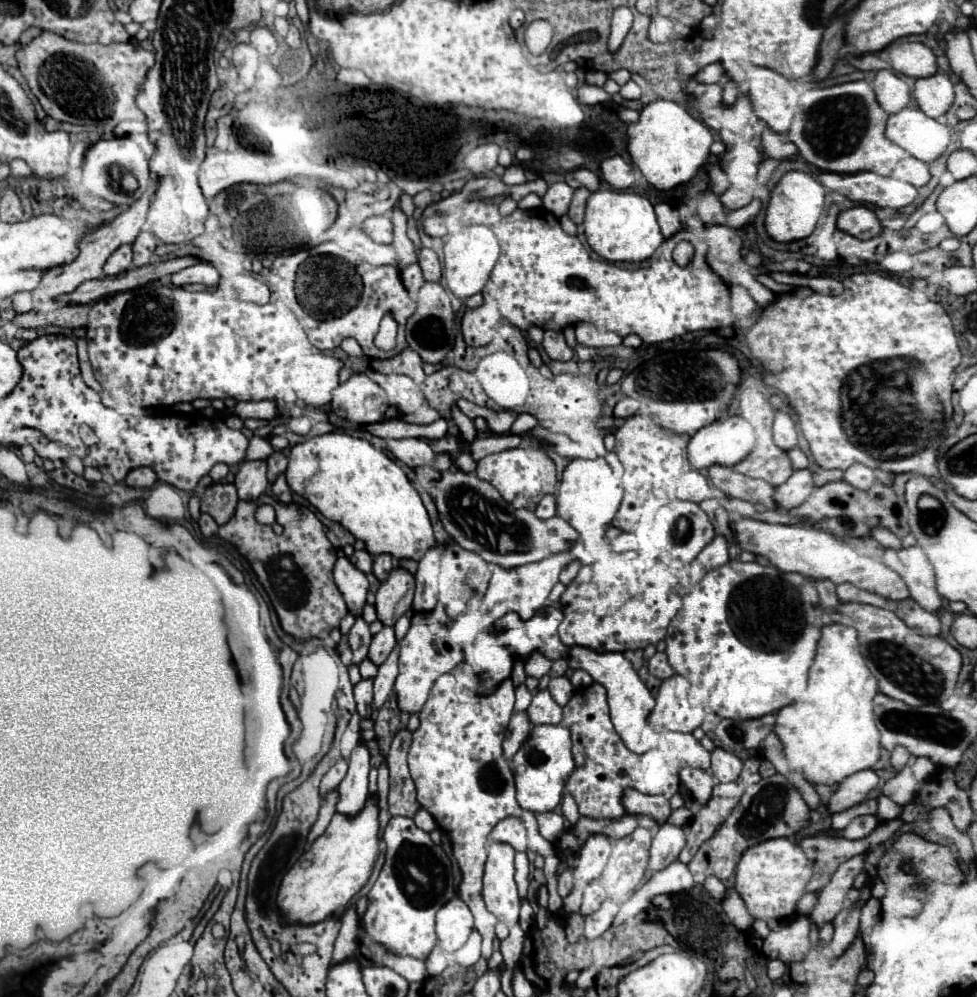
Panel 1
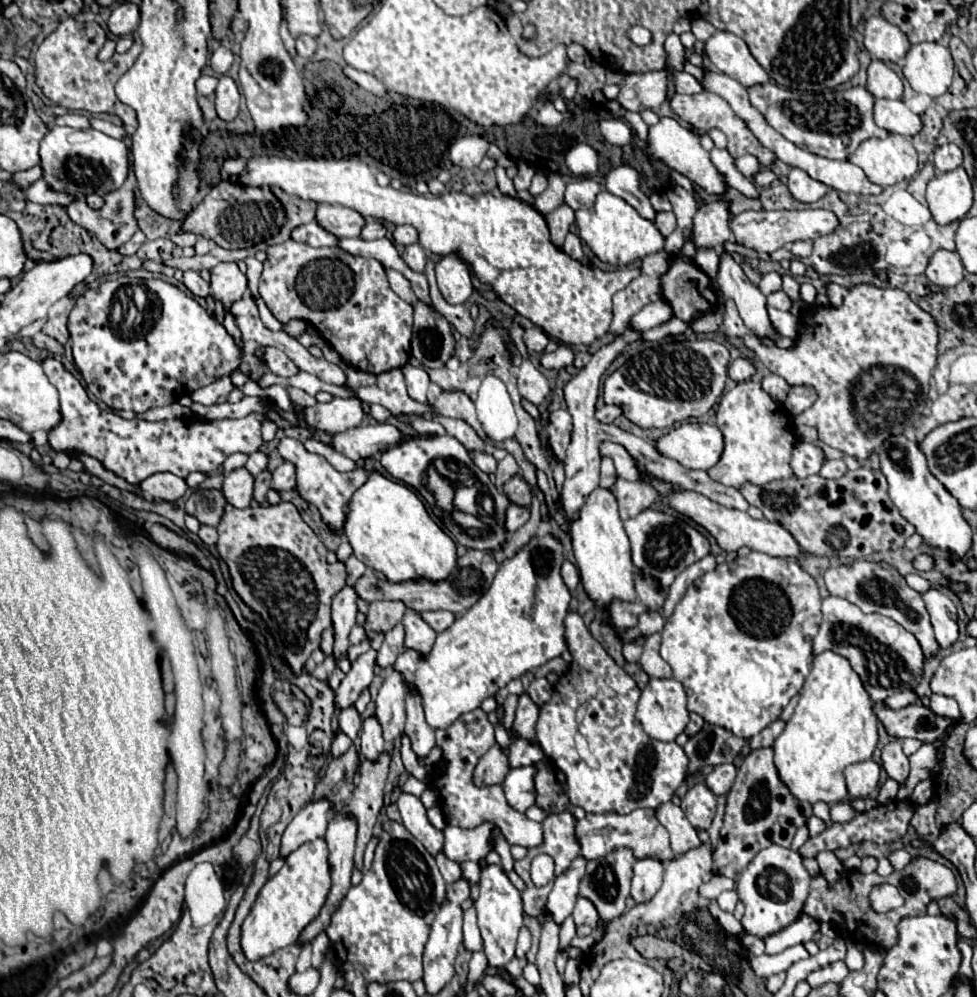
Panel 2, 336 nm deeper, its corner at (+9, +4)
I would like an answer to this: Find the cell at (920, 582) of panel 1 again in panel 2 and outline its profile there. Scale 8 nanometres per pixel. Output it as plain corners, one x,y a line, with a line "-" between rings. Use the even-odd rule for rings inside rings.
929,588
921,596
923,596
923,602
931,616
931,624
933,624
939,646
941,648
951,646
959,636
957,610
955,610
953,600
947,594
943,594
943,590
939,590
939,588

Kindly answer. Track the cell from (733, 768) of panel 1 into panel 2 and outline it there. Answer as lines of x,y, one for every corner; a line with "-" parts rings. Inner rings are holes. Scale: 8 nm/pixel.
719,764
713,768
713,772
707,776
707,786
713,794
725,794
729,792
733,780
735,780
735,766
733,764

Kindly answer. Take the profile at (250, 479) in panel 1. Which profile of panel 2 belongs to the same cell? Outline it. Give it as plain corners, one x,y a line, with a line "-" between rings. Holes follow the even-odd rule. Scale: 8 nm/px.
237,468
225,474
223,496
235,508
247,508
253,502
253,476
247,468

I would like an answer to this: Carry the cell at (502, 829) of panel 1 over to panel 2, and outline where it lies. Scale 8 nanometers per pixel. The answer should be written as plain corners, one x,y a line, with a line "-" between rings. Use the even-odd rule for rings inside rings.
483,822
481,826
469,830
447,826
443,830
445,832
443,852
453,862
467,862
467,860
481,862
495,848
493,830
495,830
493,822

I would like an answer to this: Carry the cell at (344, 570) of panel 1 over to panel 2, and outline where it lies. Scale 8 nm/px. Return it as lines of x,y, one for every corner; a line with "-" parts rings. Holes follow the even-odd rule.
345,586
333,598
333,626
335,626
335,658
343,658
349,646
349,632
357,616
357,592
351,586

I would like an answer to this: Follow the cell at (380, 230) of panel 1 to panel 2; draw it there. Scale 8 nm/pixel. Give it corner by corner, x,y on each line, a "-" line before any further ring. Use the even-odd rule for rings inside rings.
319,204
317,222
339,238
349,238
349,236
355,238
367,224
367,220
357,210
339,204

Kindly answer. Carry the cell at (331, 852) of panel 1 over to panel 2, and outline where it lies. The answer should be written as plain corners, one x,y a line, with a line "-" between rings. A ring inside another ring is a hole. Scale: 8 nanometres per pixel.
325,838
301,844
285,858
285,866
261,888
241,928
241,948
249,960
265,958
275,950
297,942
305,926
319,916
327,894
331,892
331,866
327,862
327,854

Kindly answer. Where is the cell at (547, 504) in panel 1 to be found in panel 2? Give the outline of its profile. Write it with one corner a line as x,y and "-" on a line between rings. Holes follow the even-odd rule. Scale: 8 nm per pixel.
511,504
509,508
507,508
507,522
505,522
505,526
507,526
507,530
509,532
515,532
517,528
521,528
527,520
529,520
529,508
525,508
525,506
519,506
519,504

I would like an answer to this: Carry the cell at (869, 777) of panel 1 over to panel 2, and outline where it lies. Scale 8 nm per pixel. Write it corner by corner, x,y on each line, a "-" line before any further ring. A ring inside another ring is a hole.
873,760
851,764
845,768
845,780
847,780
849,796
865,798
877,788
879,764
875,764

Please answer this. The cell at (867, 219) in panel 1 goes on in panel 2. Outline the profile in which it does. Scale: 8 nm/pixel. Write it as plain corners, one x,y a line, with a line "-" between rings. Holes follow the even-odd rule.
747,210
741,212
731,220
731,230
737,238
737,242
757,250
757,252
775,252
783,248
787,242
795,240
815,240
823,234
831,234
839,226
839,218
831,210
779,210
779,212
769,212
769,210

